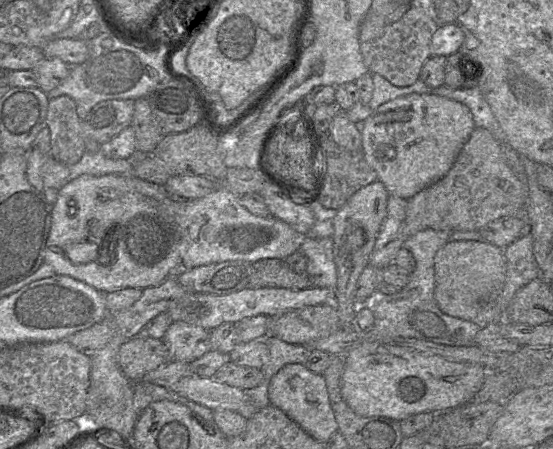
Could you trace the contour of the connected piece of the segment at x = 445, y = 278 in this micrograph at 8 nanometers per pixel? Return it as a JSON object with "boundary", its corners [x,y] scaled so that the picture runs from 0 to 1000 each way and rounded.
{"boundary":[[[821,537],[805,543],[787,568],[785,661],[794,688],[817,706],[848,713],[877,731],[888,719],[915,717],[901,686],[882,686],[873,657],[904,641],[915,612],[915,575],[910,555],[888,541]]]}

